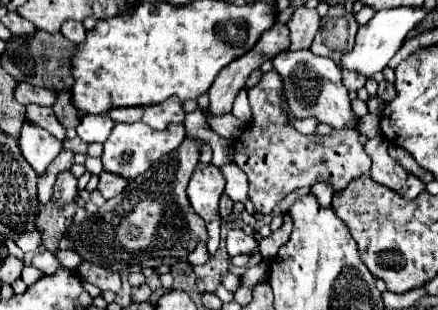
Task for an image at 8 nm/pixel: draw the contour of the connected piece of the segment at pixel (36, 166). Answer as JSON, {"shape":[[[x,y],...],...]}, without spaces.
{"shape":[[[23,122],[17,142],[25,160],[37,174],[43,174],[53,158],[61,152],[61,142],[57,142],[47,130],[41,130],[41,126],[29,126],[27,122]]]}

